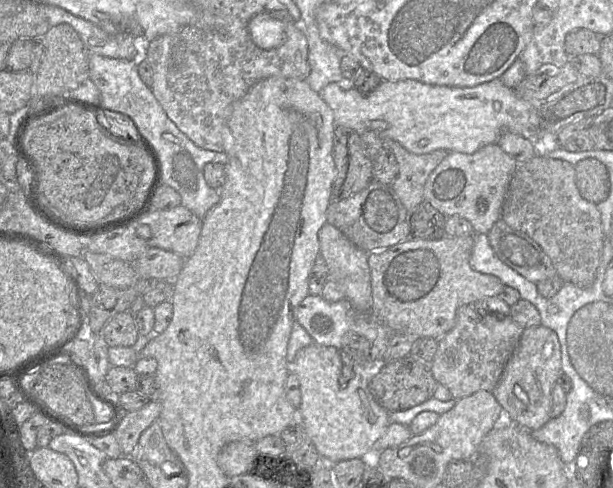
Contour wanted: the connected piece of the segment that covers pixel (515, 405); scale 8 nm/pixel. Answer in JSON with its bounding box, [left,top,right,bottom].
[492,324,562,430]

